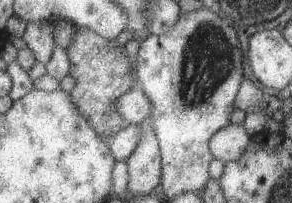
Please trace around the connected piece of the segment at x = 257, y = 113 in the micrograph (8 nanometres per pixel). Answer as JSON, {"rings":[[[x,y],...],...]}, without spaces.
{"rings":[[[243,79],[239,90],[234,98],[234,108],[239,108],[245,113],[242,127],[249,136],[265,130],[266,126],[266,96],[259,88],[249,81]]]}

